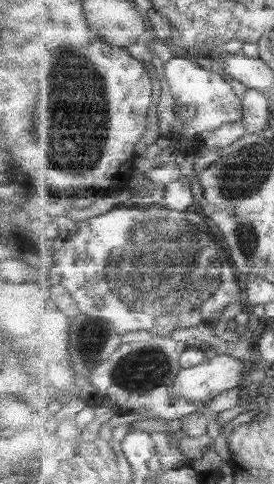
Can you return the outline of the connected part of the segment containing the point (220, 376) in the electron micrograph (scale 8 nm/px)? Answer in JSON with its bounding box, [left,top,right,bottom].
[172,355,247,405]

